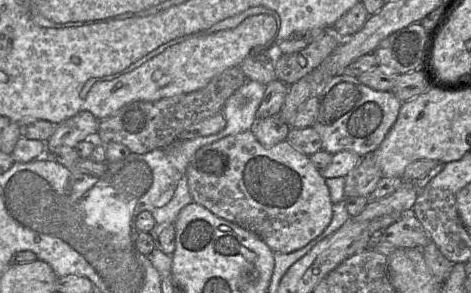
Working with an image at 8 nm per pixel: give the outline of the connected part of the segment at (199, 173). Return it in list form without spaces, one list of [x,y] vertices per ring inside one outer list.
[[[252,131],[229,135],[198,149],[187,166],[188,187],[194,202],[217,217],[224,218],[257,234],[273,253],[289,254],[319,236],[330,224],[333,203],[325,178],[310,158],[287,140],[263,147]]]

